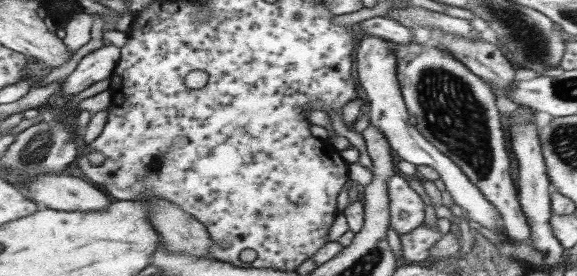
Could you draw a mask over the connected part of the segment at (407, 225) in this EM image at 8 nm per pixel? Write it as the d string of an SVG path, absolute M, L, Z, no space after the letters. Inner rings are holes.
M397 175L389 180L391 227L400 235L409 234L426 222L426 205L409 181Z

